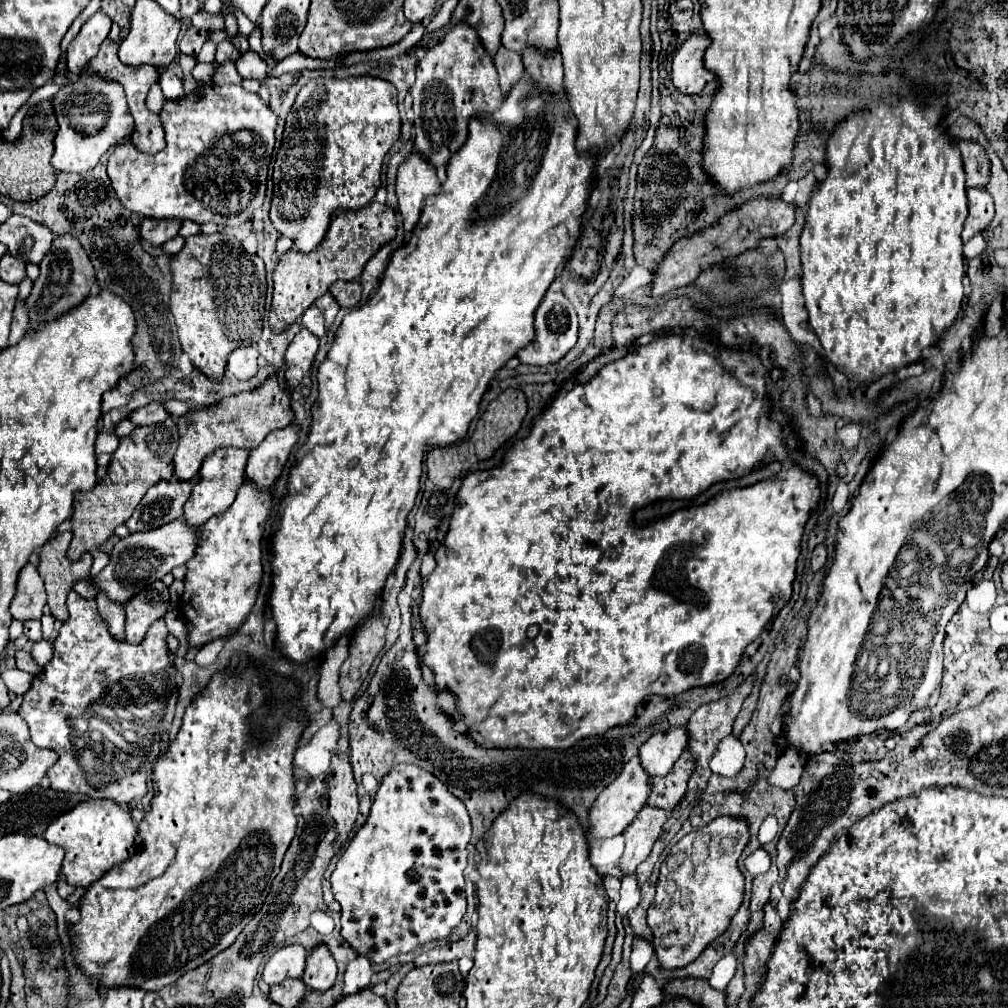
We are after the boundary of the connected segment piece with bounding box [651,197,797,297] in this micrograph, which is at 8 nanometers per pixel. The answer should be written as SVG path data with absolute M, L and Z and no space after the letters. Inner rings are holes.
M781 197L753 199L753 201L747 201L745 205L729 211L727 215L723 215L715 227L711 227L703 233L697 233L693 237L679 239L667 251L667 255L663 255L663 259L659 261L657 271L653 275L651 295L661 297L661 295L665 295L677 287L689 285L691 281L697 279L701 265L705 265L705 263L715 265L715 263L733 259L747 249L755 249L759 245L759 241L763 241L763 239L783 235L795 223L795 209L797 209L795 203L787 203Z

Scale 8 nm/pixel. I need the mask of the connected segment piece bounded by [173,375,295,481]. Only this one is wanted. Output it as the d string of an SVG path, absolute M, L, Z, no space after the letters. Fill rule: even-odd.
M271 375L261 387L253 391L243 391L241 395L231 395L231 399L221 399L213 407L199 407L177 419L179 425L179 447L175 451L175 479L187 481L201 469L203 459L217 447L243 447L255 449L261 441L275 429L283 429L293 421L291 395L279 387L277 375Z

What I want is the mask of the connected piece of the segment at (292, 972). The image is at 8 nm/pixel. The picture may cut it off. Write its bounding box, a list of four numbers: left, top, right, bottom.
[263,945,307,985]

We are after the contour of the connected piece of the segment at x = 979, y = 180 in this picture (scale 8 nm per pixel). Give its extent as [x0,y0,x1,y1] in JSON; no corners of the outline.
[957,141,989,187]

